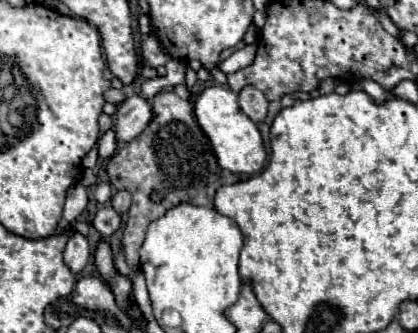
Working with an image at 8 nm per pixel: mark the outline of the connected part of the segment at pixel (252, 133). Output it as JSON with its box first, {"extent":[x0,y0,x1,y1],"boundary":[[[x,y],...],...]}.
{"extent":[195,84,265,174],"boundary":[[[221,84],[207,86],[195,100],[195,118],[201,126],[201,130],[211,140],[213,152],[217,156],[217,162],[221,168],[227,168],[231,172],[241,174],[257,174],[265,166],[265,148],[261,134],[255,126],[255,122],[245,116],[237,104],[237,94]]]}

